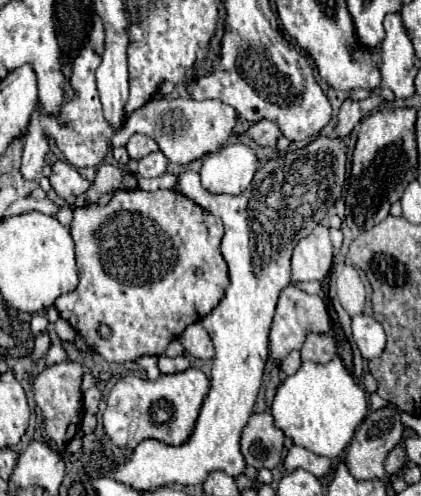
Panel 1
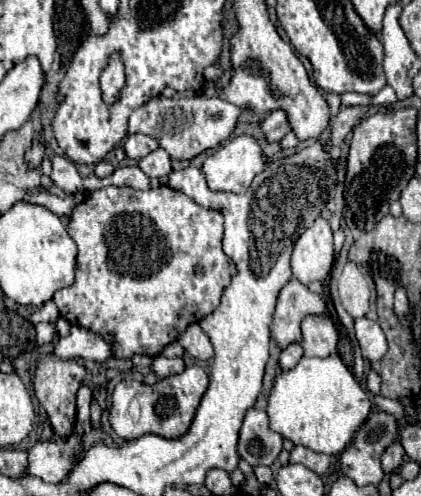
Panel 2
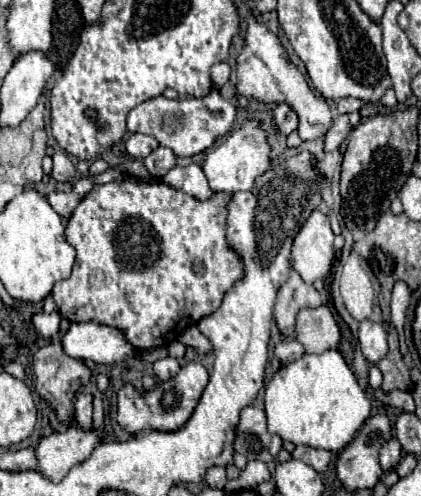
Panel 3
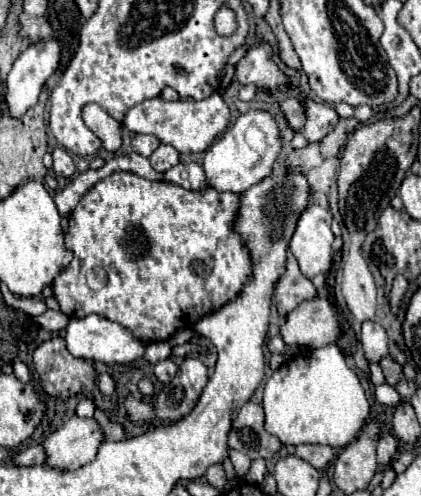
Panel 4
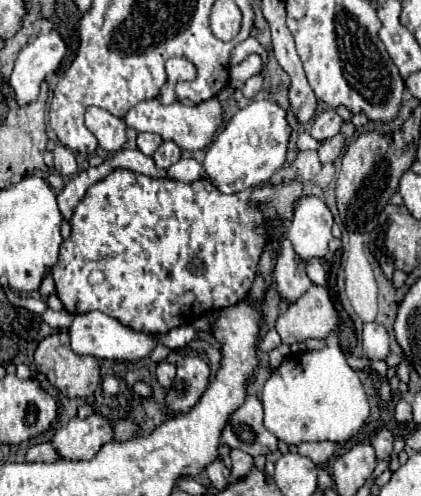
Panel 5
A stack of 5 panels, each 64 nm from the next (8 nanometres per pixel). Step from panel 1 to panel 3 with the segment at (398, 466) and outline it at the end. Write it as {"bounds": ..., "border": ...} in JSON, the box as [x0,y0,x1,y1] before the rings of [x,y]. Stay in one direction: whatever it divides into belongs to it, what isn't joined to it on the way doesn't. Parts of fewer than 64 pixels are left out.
{"bounds":[380,438,402,472],"border":[[[396,438],[388,440],[388,444],[384,444],[384,448],[380,450],[380,466],[384,472],[390,472],[396,468],[396,464],[402,458],[402,446]]]}

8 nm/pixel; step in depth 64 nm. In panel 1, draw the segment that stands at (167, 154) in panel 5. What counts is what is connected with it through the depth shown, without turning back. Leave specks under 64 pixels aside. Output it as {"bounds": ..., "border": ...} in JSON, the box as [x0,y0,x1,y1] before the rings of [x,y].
{"bounds":[138,150,166,178],"border":[[[158,150],[158,152],[152,152],[148,154],[146,158],[138,160],[138,174],[142,178],[156,178],[156,176],[162,176],[166,172],[166,156]]]}

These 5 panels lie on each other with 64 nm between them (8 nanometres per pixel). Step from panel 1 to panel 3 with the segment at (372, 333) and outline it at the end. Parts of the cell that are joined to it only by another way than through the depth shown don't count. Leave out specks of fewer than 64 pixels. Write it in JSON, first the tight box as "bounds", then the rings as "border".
{"bounds":[358,320,388,364],"border":[[[362,320],[358,328],[358,342],[364,358],[372,364],[382,360],[388,352],[386,344],[386,330],[382,324],[372,322],[372,320]]]}

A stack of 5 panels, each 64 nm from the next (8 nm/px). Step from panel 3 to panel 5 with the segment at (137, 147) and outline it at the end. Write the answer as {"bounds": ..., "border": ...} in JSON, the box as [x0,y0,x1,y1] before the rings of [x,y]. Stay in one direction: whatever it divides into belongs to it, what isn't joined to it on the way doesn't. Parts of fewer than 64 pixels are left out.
{"bounds":[136,132,162,156],"border":[[[140,132],[136,144],[138,144],[140,152],[144,152],[146,156],[152,156],[156,152],[156,148],[162,144],[162,138],[156,134],[150,134],[150,132]]]}

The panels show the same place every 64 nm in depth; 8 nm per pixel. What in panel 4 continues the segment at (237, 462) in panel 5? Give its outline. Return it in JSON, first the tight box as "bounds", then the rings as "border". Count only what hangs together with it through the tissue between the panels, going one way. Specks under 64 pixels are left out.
{"bounds":[230,450,251,479],"border":[[[230,450],[230,460],[232,460],[237,479],[246,474],[251,464],[251,459],[238,450]]]}

